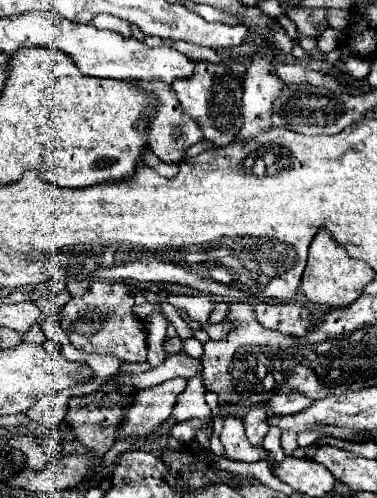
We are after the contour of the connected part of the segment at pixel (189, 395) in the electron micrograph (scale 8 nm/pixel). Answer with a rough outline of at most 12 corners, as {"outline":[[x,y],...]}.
{"outline":[[201,373],[187,381],[177,397],[173,417],[179,423],[191,417],[205,419],[195,439],[207,441],[213,425],[205,403]]}

